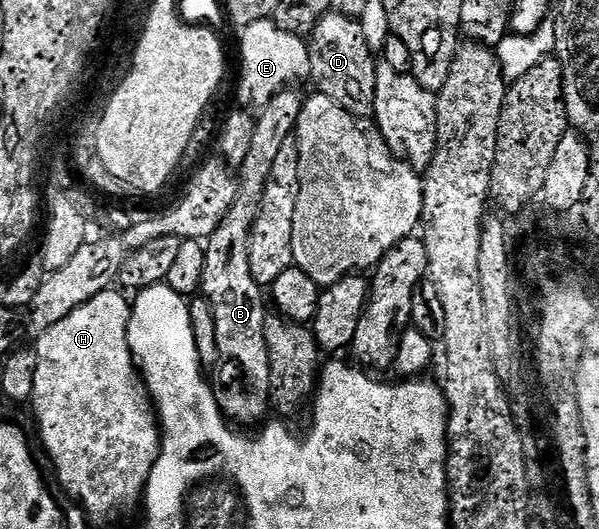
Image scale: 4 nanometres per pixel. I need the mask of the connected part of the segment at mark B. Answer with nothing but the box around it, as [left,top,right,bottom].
[200,86,307,425]

